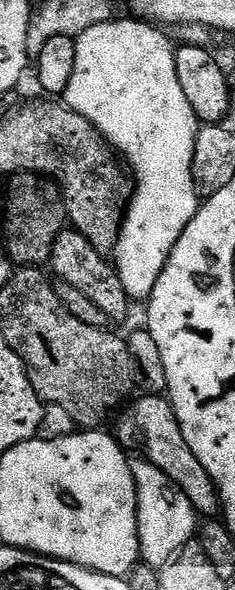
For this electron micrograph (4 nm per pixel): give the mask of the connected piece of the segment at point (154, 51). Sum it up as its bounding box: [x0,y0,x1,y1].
[63,19,199,302]

